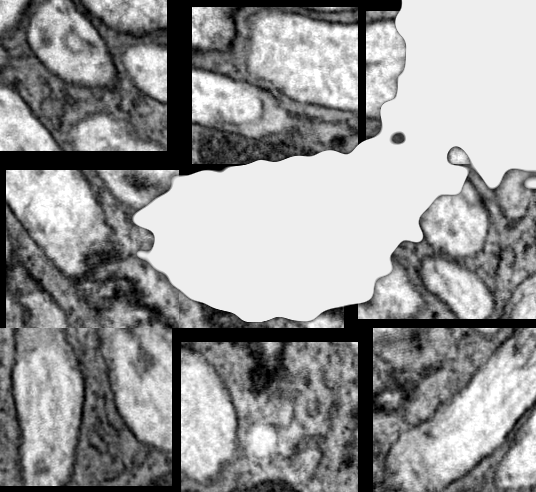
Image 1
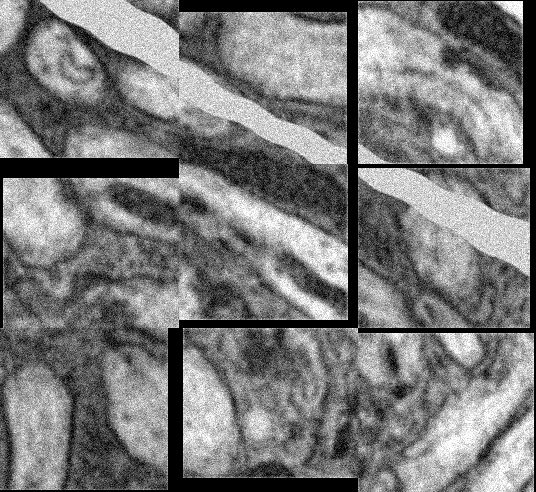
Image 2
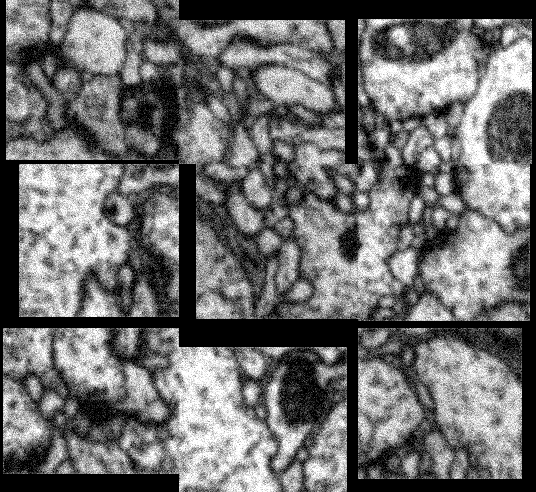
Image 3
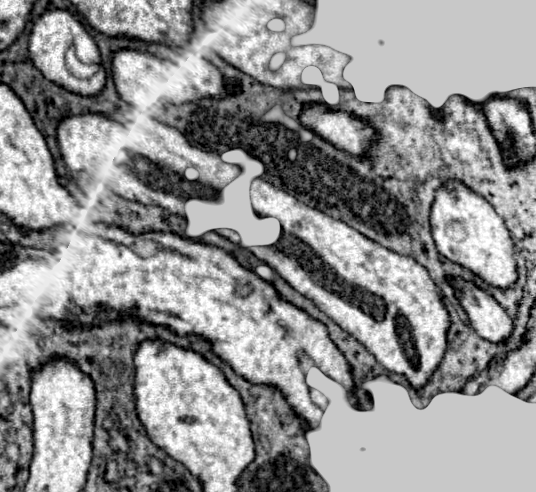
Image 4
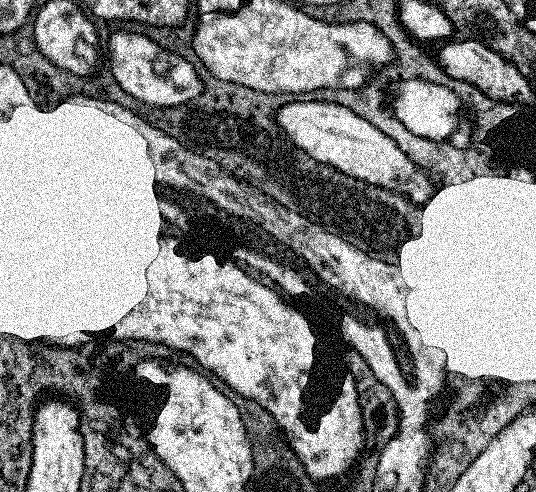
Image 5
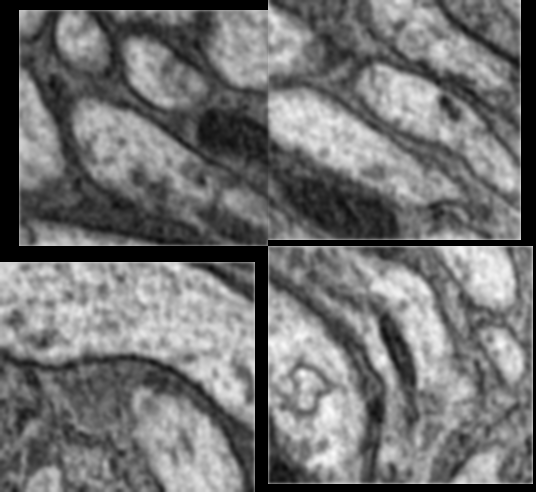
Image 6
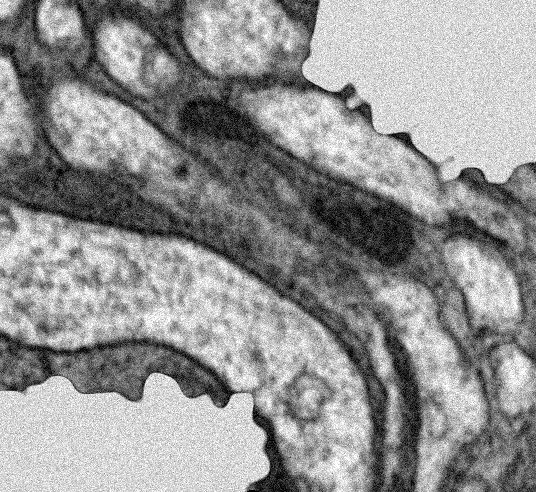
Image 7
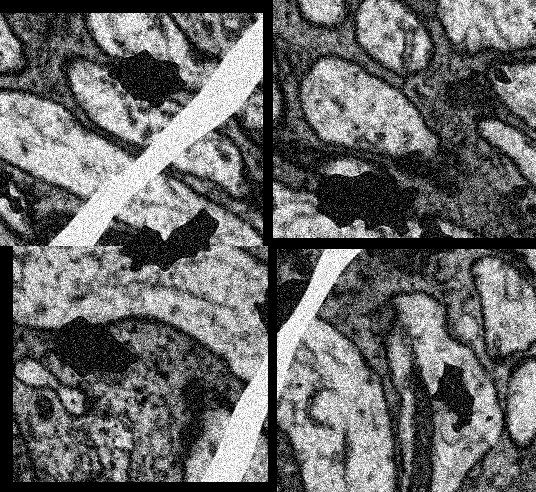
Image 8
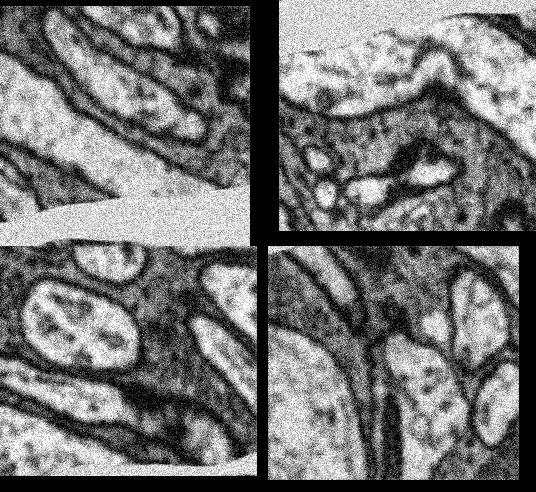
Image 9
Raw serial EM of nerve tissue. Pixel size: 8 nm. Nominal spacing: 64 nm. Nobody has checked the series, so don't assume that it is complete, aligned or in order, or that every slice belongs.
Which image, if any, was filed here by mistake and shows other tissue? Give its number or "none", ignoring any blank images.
3

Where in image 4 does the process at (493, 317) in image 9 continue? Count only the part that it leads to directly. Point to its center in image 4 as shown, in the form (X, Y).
(467, 231)

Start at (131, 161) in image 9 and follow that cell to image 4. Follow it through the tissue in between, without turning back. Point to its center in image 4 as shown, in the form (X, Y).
(354, 137)

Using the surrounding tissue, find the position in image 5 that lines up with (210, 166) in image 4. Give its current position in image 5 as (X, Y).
(204, 174)

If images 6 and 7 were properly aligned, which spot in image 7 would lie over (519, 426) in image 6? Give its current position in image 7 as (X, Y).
(522, 434)

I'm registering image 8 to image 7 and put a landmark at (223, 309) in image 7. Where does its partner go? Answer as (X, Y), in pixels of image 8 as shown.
(228, 293)

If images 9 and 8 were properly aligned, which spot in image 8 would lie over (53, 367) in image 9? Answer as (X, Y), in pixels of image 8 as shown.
(327, 142)

